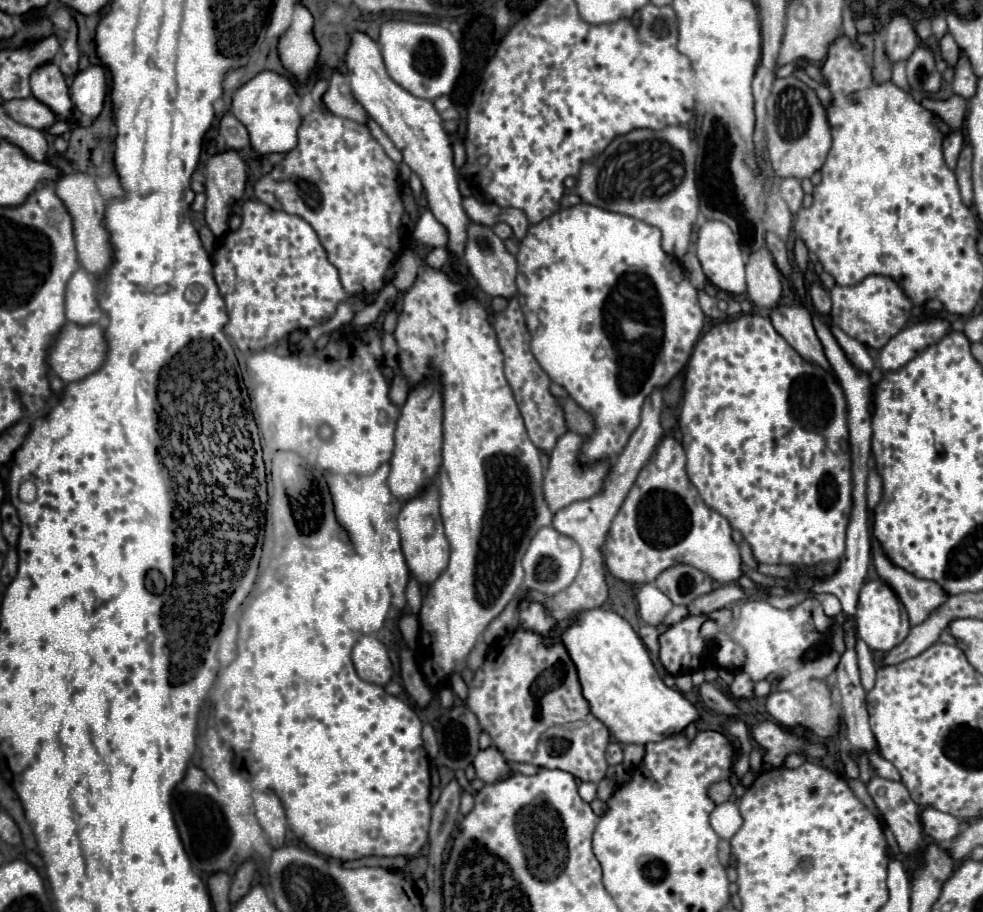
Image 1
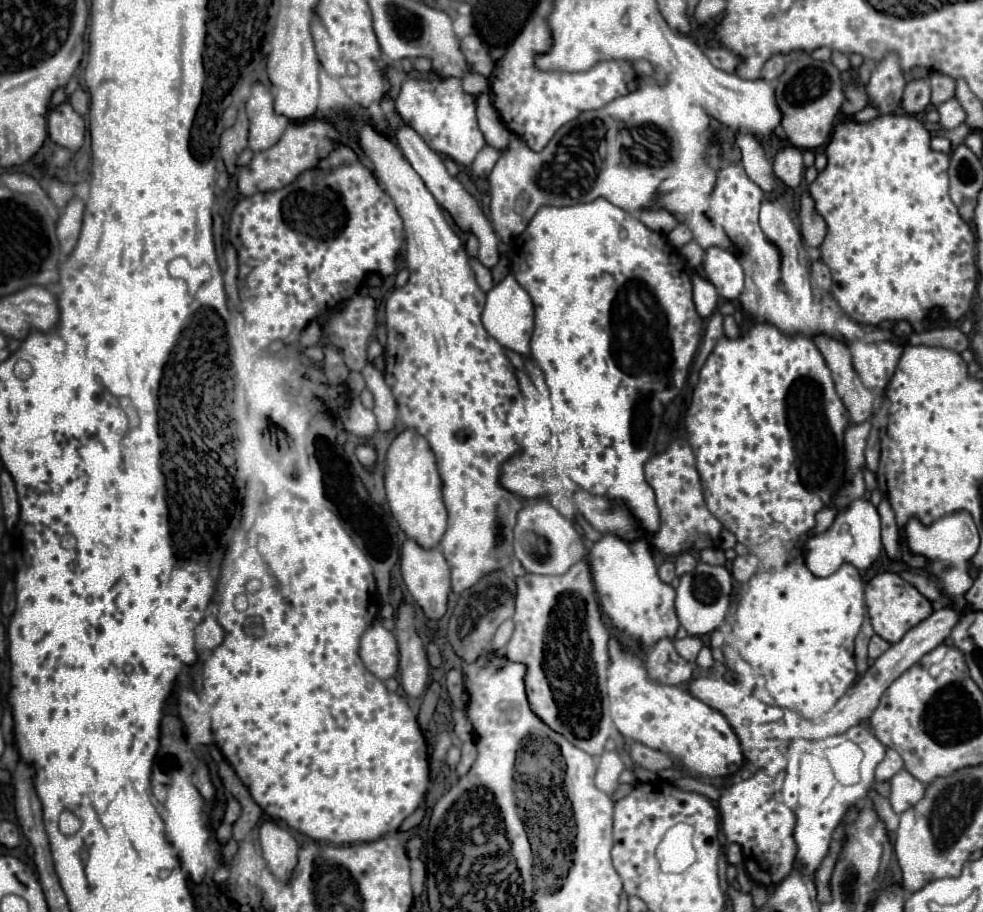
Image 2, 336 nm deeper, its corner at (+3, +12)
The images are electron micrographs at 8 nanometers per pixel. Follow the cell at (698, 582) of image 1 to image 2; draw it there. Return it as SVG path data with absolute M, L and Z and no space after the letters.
M679 554L675 558L675 574L683 576L685 572L691 572L697 566L697 558L693 554Z

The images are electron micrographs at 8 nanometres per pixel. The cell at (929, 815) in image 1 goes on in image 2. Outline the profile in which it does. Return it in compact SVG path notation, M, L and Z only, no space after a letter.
M901 770L891 778L889 800L897 814L901 814L901 812L909 810L913 804L917 804L917 800L921 800L921 796L925 796L925 784L915 780L907 770Z

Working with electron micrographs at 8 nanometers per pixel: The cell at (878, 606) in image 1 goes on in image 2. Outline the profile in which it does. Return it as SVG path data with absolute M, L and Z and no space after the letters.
M893 572L877 574L875 578L871 578L867 582L865 604L867 604L867 612L869 612L875 634L879 634L883 640L887 640L891 644L899 642L909 628L913 628L915 624L919 624L933 612L931 602L923 594L919 594L919 590L915 586L911 586L899 574L893 574Z

